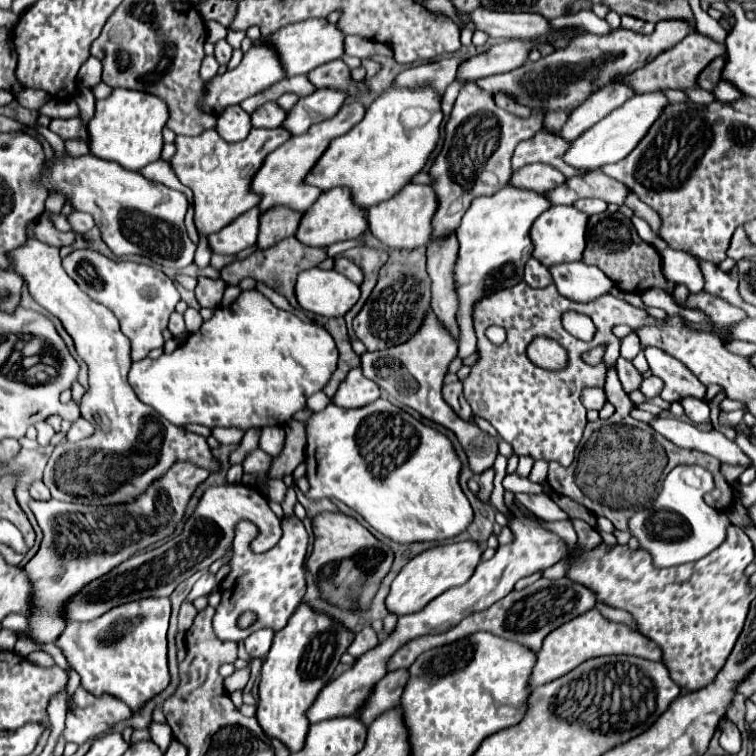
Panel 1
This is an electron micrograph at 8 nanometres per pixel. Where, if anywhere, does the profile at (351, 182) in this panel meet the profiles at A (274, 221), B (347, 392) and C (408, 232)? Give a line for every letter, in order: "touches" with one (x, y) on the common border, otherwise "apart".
A: apart
B: apart
C: touches (388, 197)

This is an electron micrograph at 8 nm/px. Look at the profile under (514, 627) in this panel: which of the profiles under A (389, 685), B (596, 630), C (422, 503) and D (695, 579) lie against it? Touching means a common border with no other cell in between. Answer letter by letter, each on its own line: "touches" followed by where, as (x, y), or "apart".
A: touches (396, 669)
B: touches (562, 625)
C: apart
D: touches (584, 585)

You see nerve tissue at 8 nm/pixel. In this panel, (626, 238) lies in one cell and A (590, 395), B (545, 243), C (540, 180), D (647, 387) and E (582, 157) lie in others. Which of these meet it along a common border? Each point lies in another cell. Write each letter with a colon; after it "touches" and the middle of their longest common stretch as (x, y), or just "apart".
A: apart
B: touches (585, 237)
C: apart
D: apart
E: apart

